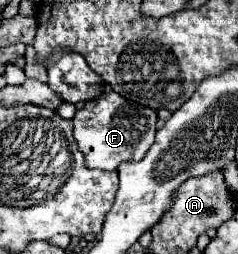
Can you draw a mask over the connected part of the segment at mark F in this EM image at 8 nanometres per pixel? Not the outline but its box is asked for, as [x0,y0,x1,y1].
[73,92,157,170]

